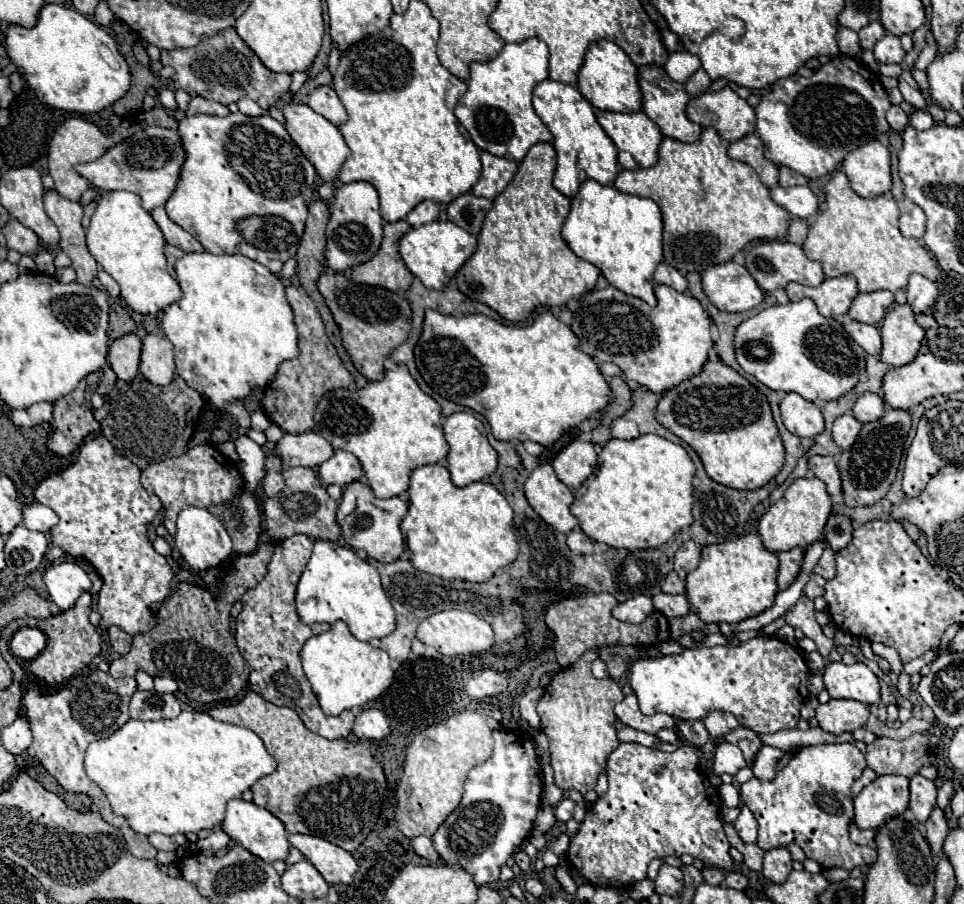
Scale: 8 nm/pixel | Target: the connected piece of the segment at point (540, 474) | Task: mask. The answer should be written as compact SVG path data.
M540 464L536 470L532 470L524 484L524 492L536 514L554 530L568 534L578 526L578 520L570 512L574 494L558 480L550 464Z

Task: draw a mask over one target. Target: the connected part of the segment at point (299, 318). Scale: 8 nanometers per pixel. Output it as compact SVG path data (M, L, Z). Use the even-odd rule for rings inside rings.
M294 286L286 288L286 298L294 310L296 328L300 334L300 356L286 360L276 374L276 380L266 388L264 392L264 408L268 418L278 424L288 434L302 434L314 428L314 408L318 400L332 390L348 388L352 384L352 374L346 370L344 362L340 360L336 348L328 340L328 334L324 330L322 318L316 310L316 304L310 300L310 296Z

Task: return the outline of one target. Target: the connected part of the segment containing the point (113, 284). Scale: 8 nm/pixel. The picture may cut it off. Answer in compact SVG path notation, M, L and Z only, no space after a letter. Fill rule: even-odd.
M100 270L100 272L98 272L98 278L100 278L102 286L106 288L106 292L108 292L112 298L118 298L118 296L120 296L120 286L118 286L118 282L116 282L110 274L106 274L104 270Z

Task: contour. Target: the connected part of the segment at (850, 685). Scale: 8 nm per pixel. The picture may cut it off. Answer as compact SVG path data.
M828 662L824 684L830 698L852 698L864 704L876 704L880 700L880 682L864 662L852 666Z

